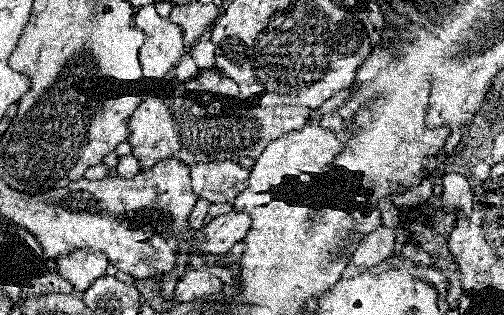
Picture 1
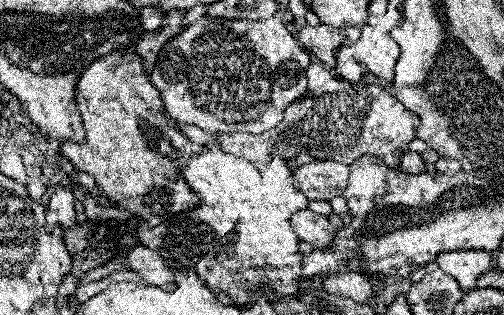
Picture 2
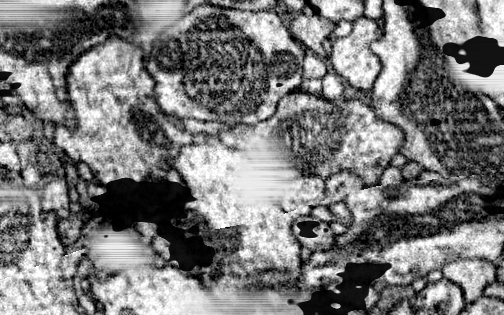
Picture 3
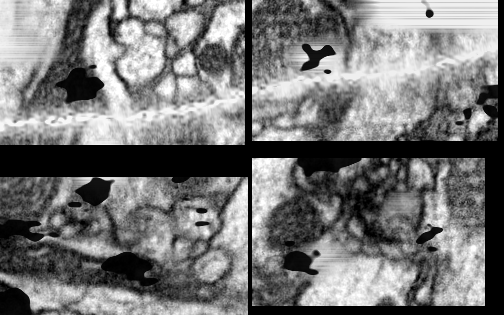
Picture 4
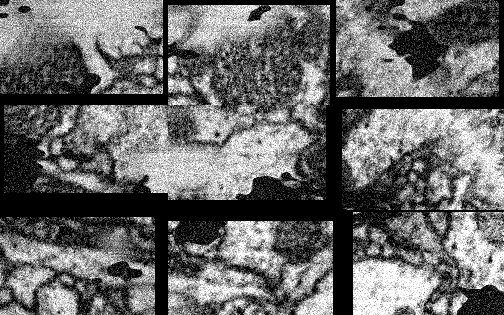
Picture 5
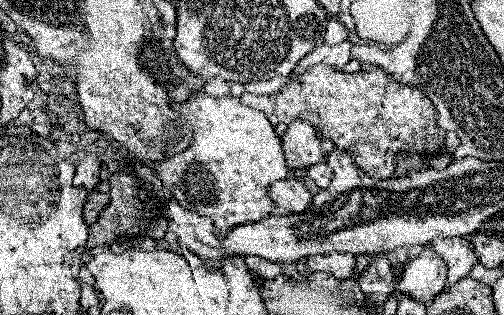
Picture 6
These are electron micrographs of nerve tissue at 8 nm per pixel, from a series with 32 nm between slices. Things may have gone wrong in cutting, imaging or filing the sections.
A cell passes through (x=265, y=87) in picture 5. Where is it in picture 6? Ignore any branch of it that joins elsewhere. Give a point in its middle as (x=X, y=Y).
(x=244, y=20)

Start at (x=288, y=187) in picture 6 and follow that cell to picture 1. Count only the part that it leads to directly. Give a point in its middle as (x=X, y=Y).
(x=223, y=231)

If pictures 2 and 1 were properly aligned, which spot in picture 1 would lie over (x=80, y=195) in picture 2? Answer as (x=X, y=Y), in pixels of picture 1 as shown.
(x=437, y=175)

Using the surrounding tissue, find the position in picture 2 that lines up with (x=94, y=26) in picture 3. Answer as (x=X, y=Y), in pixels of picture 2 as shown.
(x=99, y=35)

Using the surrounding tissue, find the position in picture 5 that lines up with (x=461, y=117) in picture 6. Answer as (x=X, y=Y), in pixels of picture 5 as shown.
(x=48, y=119)

